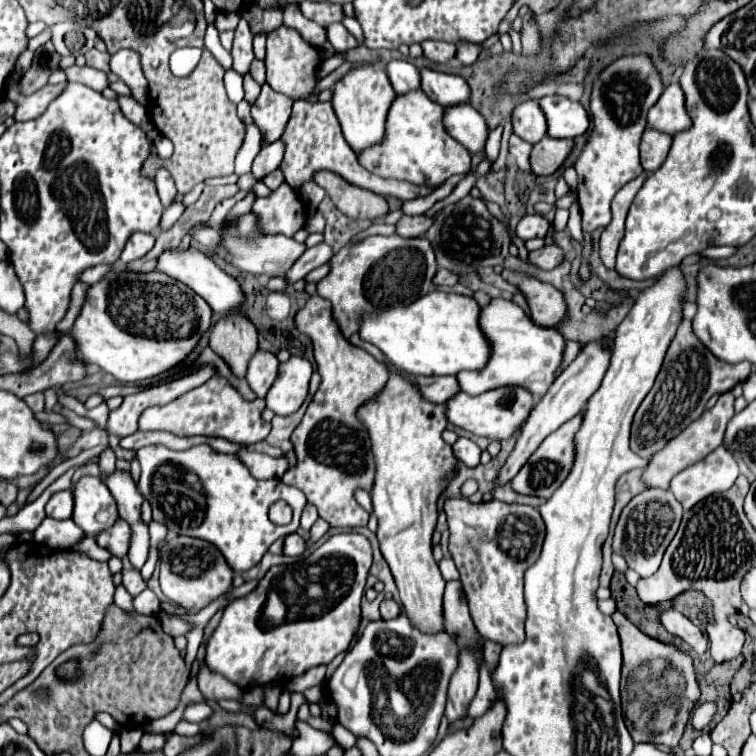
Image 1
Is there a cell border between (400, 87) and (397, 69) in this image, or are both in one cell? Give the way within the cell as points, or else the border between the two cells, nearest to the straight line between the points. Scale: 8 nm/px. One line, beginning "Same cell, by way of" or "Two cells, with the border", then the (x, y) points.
Same cell, by way of (396, 78)

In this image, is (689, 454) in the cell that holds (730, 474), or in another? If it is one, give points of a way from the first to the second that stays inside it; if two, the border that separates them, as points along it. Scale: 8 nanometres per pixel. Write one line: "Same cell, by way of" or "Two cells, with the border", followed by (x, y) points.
Two cells, with the border (669, 489), (670, 482), (676, 474), (685, 470), (688, 466), (693, 466), (696, 462), (700, 462), (710, 452), (716, 450), (718, 446), (723, 445)

